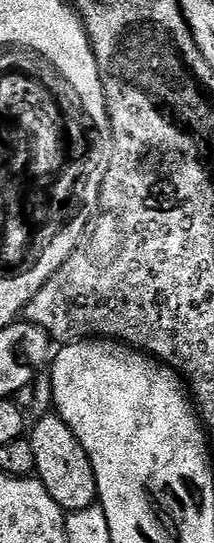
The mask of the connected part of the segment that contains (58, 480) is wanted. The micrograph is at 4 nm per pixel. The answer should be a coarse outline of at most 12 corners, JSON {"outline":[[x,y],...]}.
{"outline":[[62,417],[29,429],[38,481],[64,511],[99,496],[93,463]]}

